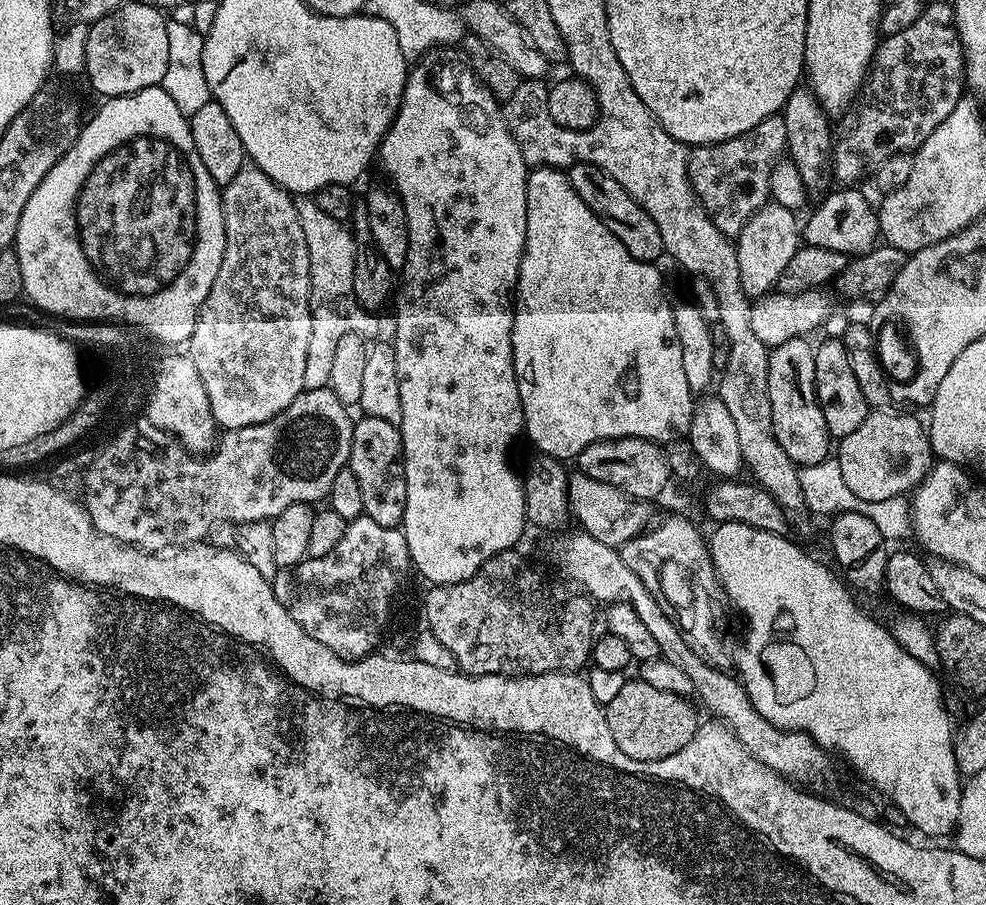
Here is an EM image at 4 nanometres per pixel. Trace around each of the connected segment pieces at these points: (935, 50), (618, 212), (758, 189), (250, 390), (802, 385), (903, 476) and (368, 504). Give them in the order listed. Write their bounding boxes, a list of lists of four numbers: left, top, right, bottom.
[[831,3,964,186],[566,162,665,262],[688,115,788,238],[186,166,312,430],[768,336,829,466],[838,411,934,502],[346,415,406,528]]

